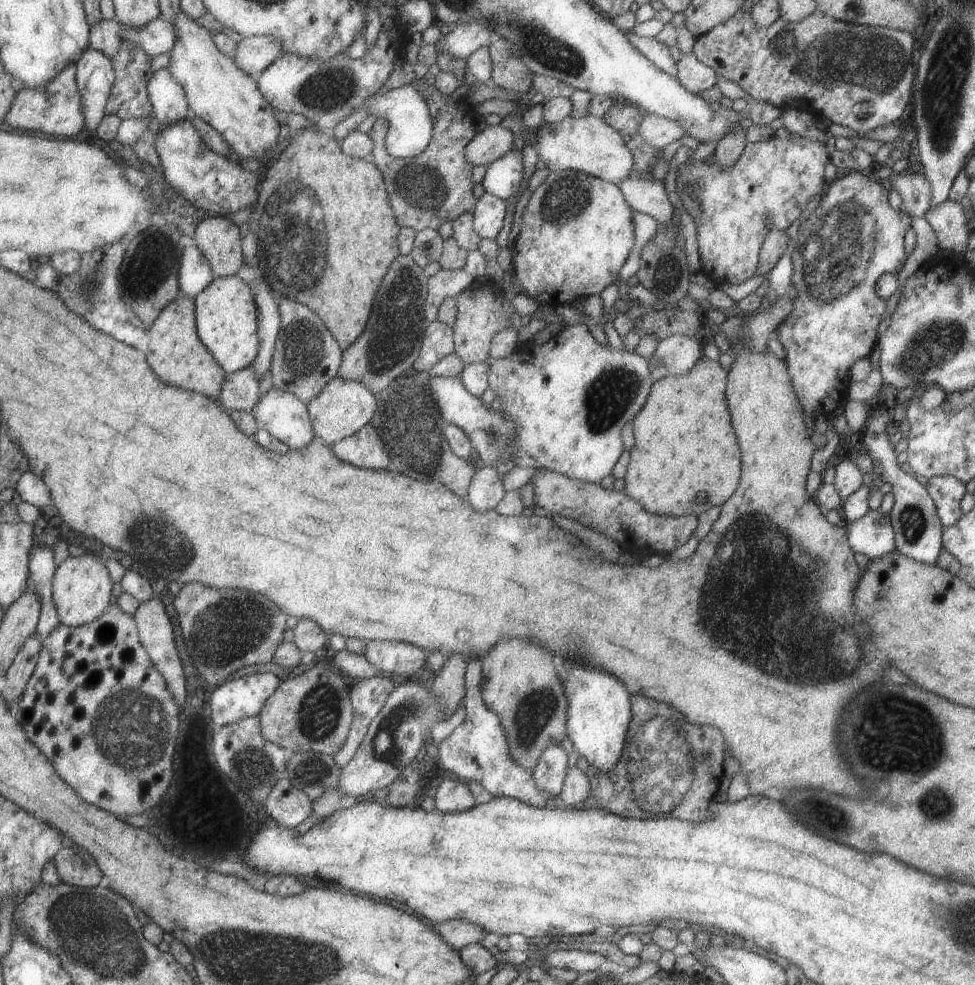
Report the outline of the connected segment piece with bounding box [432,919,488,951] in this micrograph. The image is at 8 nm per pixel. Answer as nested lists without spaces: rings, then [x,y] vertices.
[[[448,921],[437,923],[432,926],[433,932],[437,933],[454,951],[458,951],[462,946],[477,943],[482,938],[488,936],[485,932],[467,921]]]

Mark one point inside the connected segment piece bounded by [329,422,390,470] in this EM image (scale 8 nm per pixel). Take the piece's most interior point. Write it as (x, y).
(364, 448)

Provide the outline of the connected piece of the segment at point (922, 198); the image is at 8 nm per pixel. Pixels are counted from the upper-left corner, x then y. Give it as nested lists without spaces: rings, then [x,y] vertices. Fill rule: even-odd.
[[[900,172],[892,175],[885,184],[899,194],[903,210],[911,214],[911,218],[923,217],[930,208],[930,184],[924,173]]]

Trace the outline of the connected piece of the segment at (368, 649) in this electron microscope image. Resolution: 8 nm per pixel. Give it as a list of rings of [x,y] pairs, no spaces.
[[[365,642],[362,653],[366,663],[405,679],[413,677],[416,671],[421,672],[426,662],[421,648],[403,642]]]

